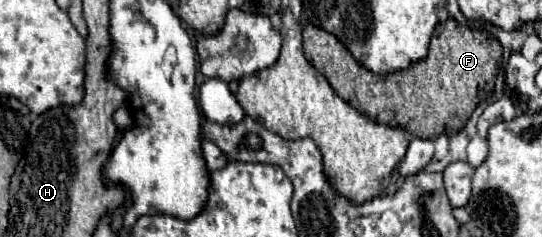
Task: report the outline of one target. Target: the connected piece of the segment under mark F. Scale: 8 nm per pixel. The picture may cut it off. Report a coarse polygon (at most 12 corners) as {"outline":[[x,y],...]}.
{"outline":[[453,18],[425,58],[385,76],[331,32],[303,28],[307,60],[375,122],[455,134],[503,54]]}

